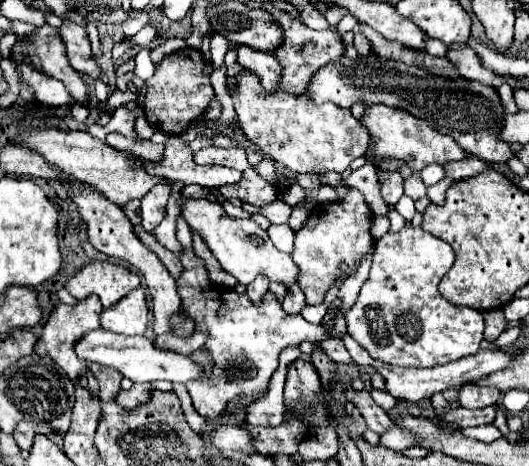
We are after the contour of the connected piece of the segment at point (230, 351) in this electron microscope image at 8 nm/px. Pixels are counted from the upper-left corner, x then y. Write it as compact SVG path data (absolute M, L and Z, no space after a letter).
M182 217L176 219L176 237L184 247L180 261L184 265L182 277L178 283L178 295L182 297L182 307L186 317L194 319L196 331L208 333L206 347L214 359L214 371L210 377L196 379L186 383L186 389L192 397L192 407L198 415L218 421L226 415L226 403L236 395L254 395L262 397L268 391L270 377L278 367L278 355L288 345L296 345L302 341L324 341L328 333L322 325L308 323L302 315L288 315L284 313L282 305L276 297L268 291L262 305L254 307L246 295L234 293L226 287L216 287L204 269L202 259L192 253L192 239L190 227Z

